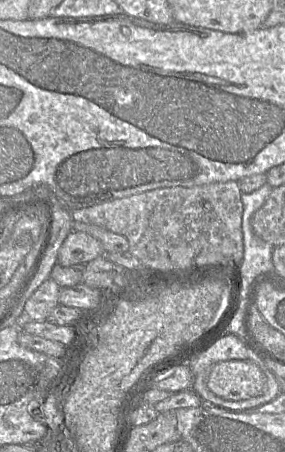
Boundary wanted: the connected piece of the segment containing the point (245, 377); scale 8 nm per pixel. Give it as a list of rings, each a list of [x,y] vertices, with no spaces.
[[[251,360],[218,362],[207,380],[208,389],[227,401],[243,401],[265,392],[266,376]]]

